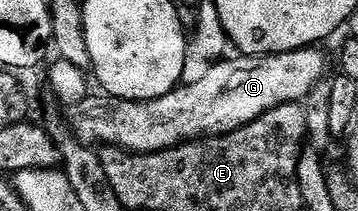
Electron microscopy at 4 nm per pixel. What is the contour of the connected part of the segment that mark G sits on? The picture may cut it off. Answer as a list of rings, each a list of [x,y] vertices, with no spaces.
[[[309,47],[293,53],[275,53],[269,57],[245,57],[235,55],[229,61],[220,61],[212,65],[197,81],[181,84],[166,95],[149,101],[127,101],[121,97],[90,95],[82,103],[67,106],[71,132],[85,143],[97,143],[101,146],[117,145],[127,153],[157,153],[163,149],[173,149],[185,141],[198,141],[205,137],[221,137],[224,133],[238,131],[238,127],[250,124],[279,105],[291,105],[303,102],[319,81],[325,80],[328,61],[324,58],[323,48]]]

